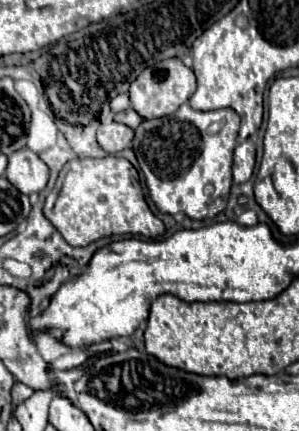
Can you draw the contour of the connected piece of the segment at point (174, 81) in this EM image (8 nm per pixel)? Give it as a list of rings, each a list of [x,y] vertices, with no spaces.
[[[169,58],[169,60],[157,62],[155,66],[145,68],[145,72],[141,72],[141,76],[133,80],[129,88],[131,106],[145,120],[163,118],[163,116],[173,114],[181,104],[185,104],[193,96],[193,92],[195,92],[195,74],[179,58]]]

